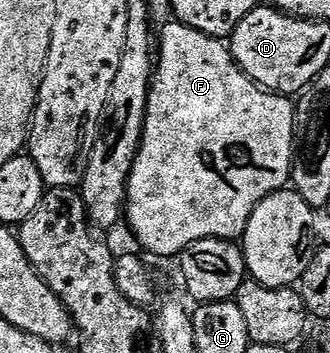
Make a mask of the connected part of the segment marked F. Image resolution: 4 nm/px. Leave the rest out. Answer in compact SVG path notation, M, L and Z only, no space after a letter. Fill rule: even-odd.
M170 21L159 31L159 54L155 59L153 82L149 88L149 104L145 114L145 128L141 138L141 148L133 162L129 178L129 196L125 202L124 218L129 219L133 235L153 255L180 256L195 241L200 239L228 239L237 241L244 236L245 226L251 213L268 195L282 190L290 182L293 173L293 156L297 138L297 113L292 98L275 95L266 91L258 83L252 83L241 72L240 65L233 60L233 53L222 40L212 39L209 35L191 29L186 23Z

